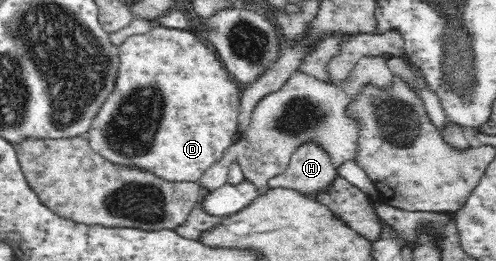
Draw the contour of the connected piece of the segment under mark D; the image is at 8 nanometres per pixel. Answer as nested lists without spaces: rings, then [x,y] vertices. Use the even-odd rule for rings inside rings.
[[[155,24],[148,33],[130,37],[120,45],[120,60],[120,72],[118,80],[116,80],[116,88],[114,88],[114,92],[110,94],[110,98],[104,103],[100,112],[92,119],[90,128],[83,136],[84,139],[97,154],[104,156],[107,160],[113,160],[117,164],[133,164],[133,166],[149,168],[161,178],[178,181],[190,179],[199,182],[206,170],[212,164],[218,162],[222,158],[224,150],[234,142],[233,134],[237,125],[237,112],[241,103],[243,87],[232,76],[217,52],[210,50],[206,44],[199,42],[196,36],[186,28],[172,29]]]

